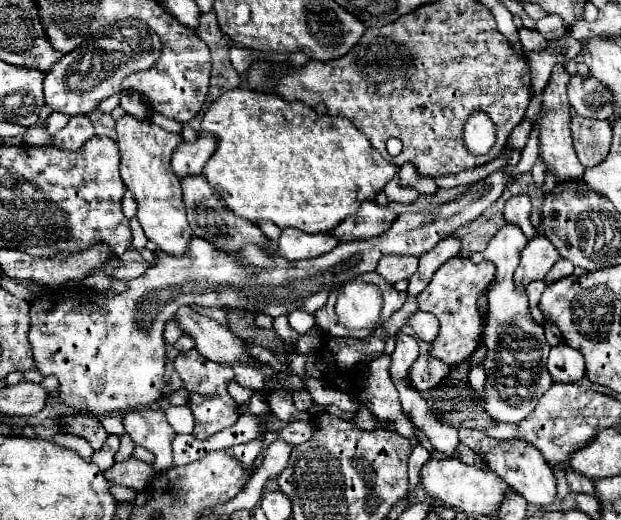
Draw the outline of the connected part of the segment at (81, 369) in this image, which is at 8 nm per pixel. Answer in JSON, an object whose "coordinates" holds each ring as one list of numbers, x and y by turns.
{"coordinates":[[495,171,483,181,469,187,469,191,461,193,457,201,441,205,441,213,457,213,453,217,443,219,441,215,415,215,403,213,395,219,387,233,367,239,367,241,353,241,353,243,339,243,337,249,331,253,311,259,311,261,285,261,279,255,267,255,257,245,245,245,243,251,225,253,213,243,191,237,189,249,181,257,167,255,165,251,155,253,155,265,151,265,141,277,129,281,127,291,121,295,101,293,87,287,73,287,73,289,49,289,45,295,35,297,31,301,31,329,29,329,29,343,33,349,33,357,37,363,37,371,41,375,55,375,59,379,61,399,75,407,77,411,87,409,93,415,97,413,111,413,111,411,125,411,137,405,149,405,163,397,165,387,165,341,163,341,163,327,169,317,177,313,181,305,201,305,201,307,217,307,217,309,241,309,253,315,265,313,271,317,287,315,291,309,305,309,315,313,327,303,327,297,333,287,353,281,355,277,375,271,377,261,387,253,399,255,423,255,431,251,439,239,447,233,455,231,457,227,473,221,479,217,491,203,495,203,505,187,513,183,517,177,505,171]]}

